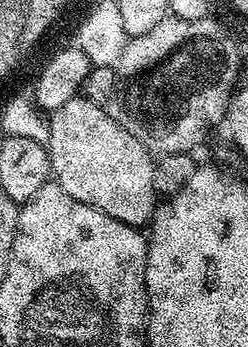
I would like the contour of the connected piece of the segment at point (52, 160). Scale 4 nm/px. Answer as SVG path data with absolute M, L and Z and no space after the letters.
M78 94L63 102L63 106L48 117L47 147L52 179L63 186L71 198L92 204L94 208L111 214L111 218L119 218L119 222L148 225L159 207L155 160L149 157L150 149L140 135L132 136L101 107L98 101Z

